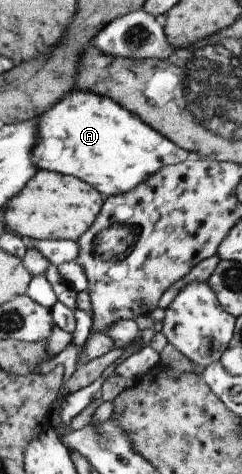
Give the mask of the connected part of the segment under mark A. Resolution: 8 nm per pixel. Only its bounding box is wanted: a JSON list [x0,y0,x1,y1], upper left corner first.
[31,90,190,198]

